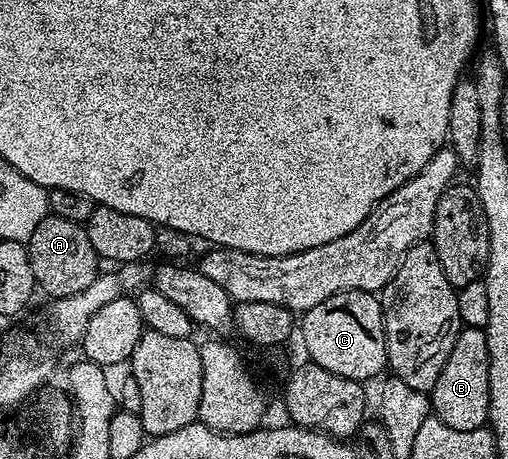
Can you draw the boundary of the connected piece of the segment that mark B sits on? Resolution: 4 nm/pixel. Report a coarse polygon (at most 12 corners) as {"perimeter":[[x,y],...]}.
{"perimeter":[[462,326],[431,392],[443,425],[489,423],[489,350]]}

